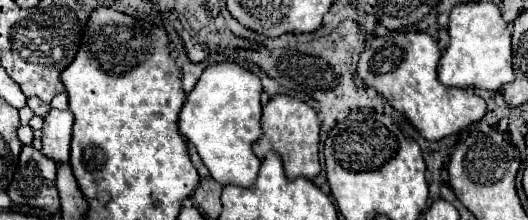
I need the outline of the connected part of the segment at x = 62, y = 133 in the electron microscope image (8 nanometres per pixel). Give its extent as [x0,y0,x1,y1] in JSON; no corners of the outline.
[42,108,74,162]

